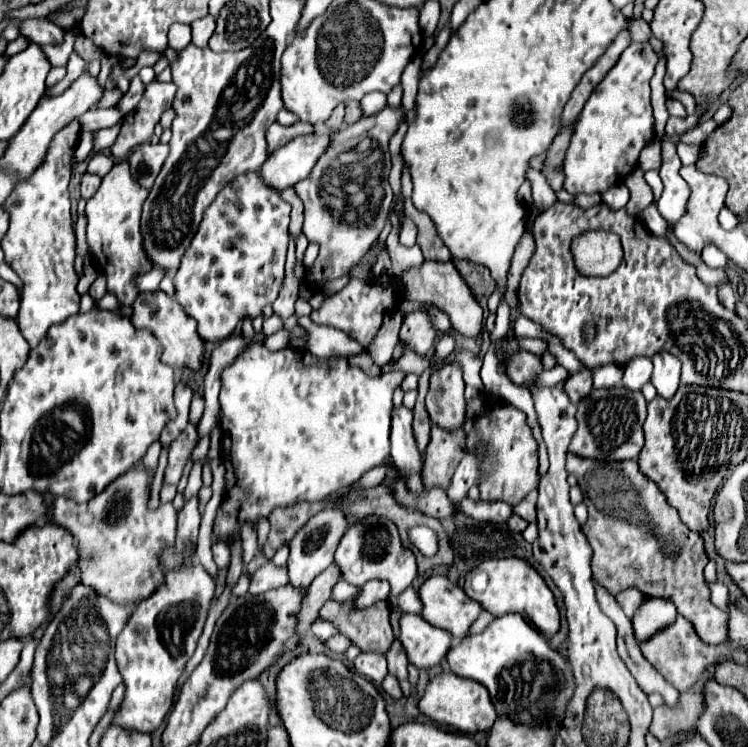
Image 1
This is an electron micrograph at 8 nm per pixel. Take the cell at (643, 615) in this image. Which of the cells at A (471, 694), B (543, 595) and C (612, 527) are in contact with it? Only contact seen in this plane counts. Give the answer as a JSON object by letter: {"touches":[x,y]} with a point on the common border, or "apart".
{"A":"apart","B":"apart","C":{"touches":[667,601]}}

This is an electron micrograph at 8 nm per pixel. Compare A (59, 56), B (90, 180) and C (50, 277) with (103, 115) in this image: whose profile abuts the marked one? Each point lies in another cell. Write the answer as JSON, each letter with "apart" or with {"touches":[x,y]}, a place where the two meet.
{"A":"apart","B":"apart","C":{"touches":[80,124]}}

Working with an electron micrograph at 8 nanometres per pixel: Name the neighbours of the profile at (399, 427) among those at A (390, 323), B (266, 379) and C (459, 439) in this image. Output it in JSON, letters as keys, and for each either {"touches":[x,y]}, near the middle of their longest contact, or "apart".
{"A":"apart","B":{"touches":[389,433]},"C":{"touches":[421,471]}}

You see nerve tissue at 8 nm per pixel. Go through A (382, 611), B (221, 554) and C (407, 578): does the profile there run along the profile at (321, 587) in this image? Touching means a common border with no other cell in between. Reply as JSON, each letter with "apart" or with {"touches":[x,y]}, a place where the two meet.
{"A":{"touches":[322,606]},"B":"apart","C":{"touches":[338,568]}}

